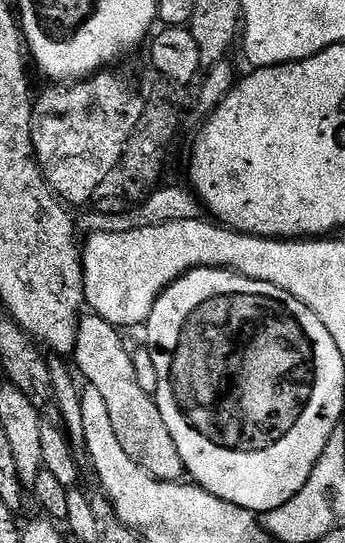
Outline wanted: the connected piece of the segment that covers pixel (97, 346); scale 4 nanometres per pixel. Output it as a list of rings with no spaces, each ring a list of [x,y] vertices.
[[[92,313],[82,314],[77,326],[77,340],[73,350],[72,362],[77,362],[76,370],[81,370],[80,378],[88,386],[99,389],[103,401],[107,404],[107,413],[111,417],[111,425],[115,428],[115,437],[119,437],[119,445],[123,445],[123,453],[131,457],[147,473],[163,483],[176,483],[186,478],[183,457],[179,457],[179,449],[175,449],[175,441],[171,441],[171,432],[163,422],[163,413],[159,413],[156,398],[147,393],[147,389],[139,385],[139,377],[135,377],[135,365],[130,348],[125,348],[121,340],[122,332],[112,327],[103,317]]]

